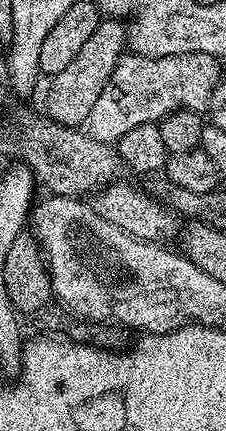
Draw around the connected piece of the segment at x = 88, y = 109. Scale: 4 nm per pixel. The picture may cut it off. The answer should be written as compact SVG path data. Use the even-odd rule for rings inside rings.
M114 17L103 18L96 33L92 33L92 37L88 37L88 42L80 48L80 53L76 53L76 58L61 73L52 76L51 83L54 84L46 91L46 108L44 108L46 118L61 127L81 128L88 113L92 113L92 105L96 105L104 85L108 85L112 69L116 69L127 47L127 24Z

